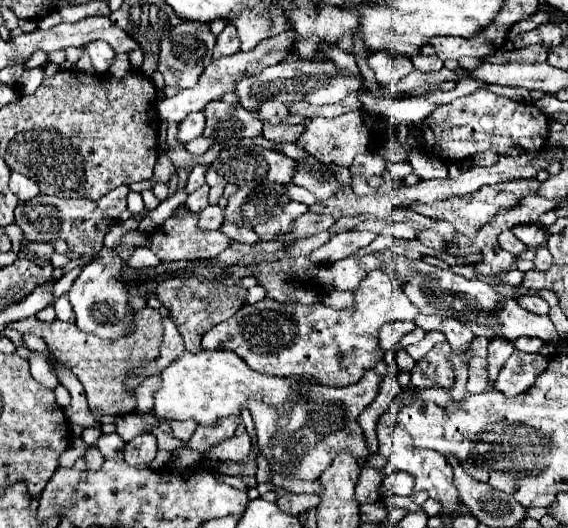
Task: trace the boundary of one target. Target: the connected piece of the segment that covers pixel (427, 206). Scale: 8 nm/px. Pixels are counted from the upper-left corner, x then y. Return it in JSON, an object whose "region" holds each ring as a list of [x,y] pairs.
{"region":[[[520,179],[520,181],[508,181],[508,183],[496,183],[496,185],[484,185],[474,193],[466,193],[466,195],[450,195],[432,203],[412,203],[408,205],[408,209],[414,209],[420,215],[432,217],[432,219],[444,219],[448,223],[452,223],[460,233],[464,233],[466,237],[474,237],[476,231],[498,211],[498,207],[512,207],[516,205],[522,197],[534,195],[540,187],[538,179]]]}

